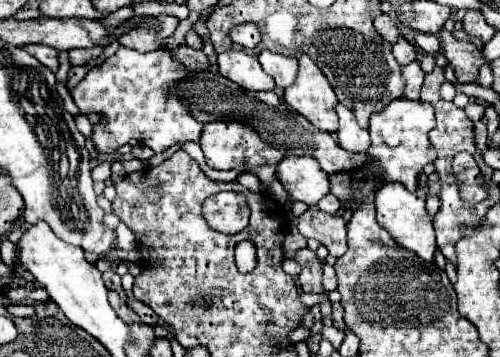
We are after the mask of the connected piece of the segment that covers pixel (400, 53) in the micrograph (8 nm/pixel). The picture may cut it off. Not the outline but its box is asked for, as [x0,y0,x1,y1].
[392,38,418,66]

